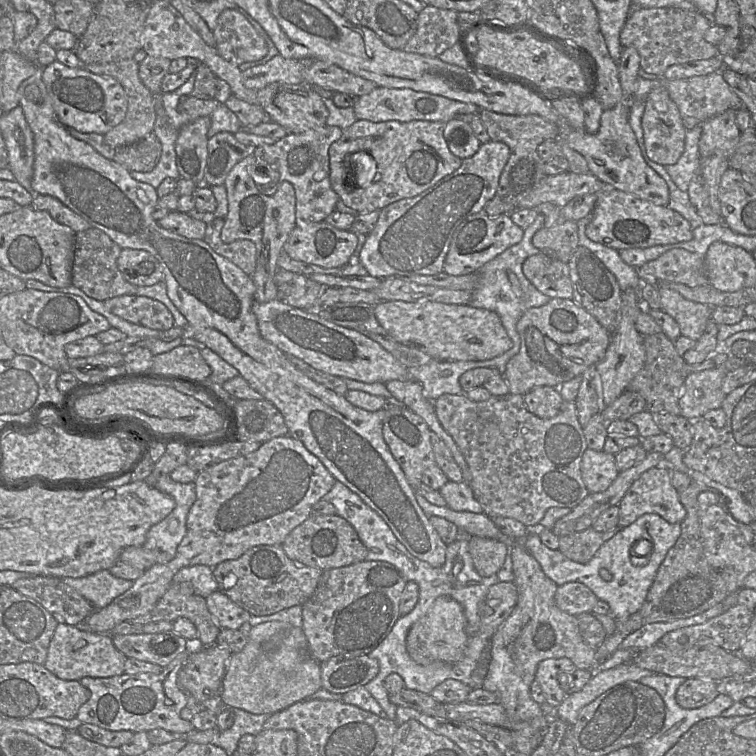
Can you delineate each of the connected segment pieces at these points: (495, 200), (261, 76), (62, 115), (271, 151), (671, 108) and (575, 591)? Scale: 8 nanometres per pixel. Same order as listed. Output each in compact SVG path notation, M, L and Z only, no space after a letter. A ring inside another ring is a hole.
M480 110L479 118L485 126L490 140L505 143L510 150L510 157L500 175L497 191L494 197L486 204L484 212L495 217L501 214L510 214L518 209L521 198L546 176L537 154L538 146L547 140L559 138L558 127L538 115L504 115L489 110Z
M280 54L275 55L264 64L248 68L242 72L246 87L259 90L272 83L301 84L305 66L314 60L288 59Z
M59 61L42 67L42 80L59 121L82 133L105 135L126 117L127 99L122 85L113 77L100 76L83 66L70 68Z
M326 124L300 133L289 132L273 144L260 145L255 148L253 155L257 160L258 170L261 167L262 188L273 189L275 187L275 189L278 189L284 181L288 181L293 185L296 195L295 215L297 227L306 227L324 221L328 215L336 210L336 204L340 199L330 183L329 147L341 137L342 133L342 128Z
M664 88L653 89L644 103L641 127L646 154L657 164L673 165L684 151L687 130L678 107Z
M569 582L558 586L555 593L556 606L574 616L592 613L598 601L594 592L580 582Z

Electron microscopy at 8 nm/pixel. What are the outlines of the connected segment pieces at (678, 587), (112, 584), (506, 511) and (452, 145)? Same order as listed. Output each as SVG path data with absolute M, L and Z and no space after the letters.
M695 481L679 493L679 499L686 509L686 517L680 523L681 534L663 560L640 610L625 620L618 620L615 632L609 635L596 650L596 671L600 669L601 663L620 648L628 635L642 626L690 618L721 603L730 594L738 592L737 573L734 568L715 570L706 563L703 557L698 505L698 496L703 492L719 493L716 489Z
M101 570L80 578L65 577L63 582L86 598L95 609L109 605L116 597L132 587L133 582Z
M445 394L435 402L437 417L462 452L471 473L470 486L489 517L507 517L527 527L540 524L549 508L574 508L589 494L582 479L581 464L587 450L584 428L580 425L574 402L565 402L558 415L542 419L526 407L524 396L509 394L474 402L466 394Z
M458 118L445 123L443 135L451 153L460 159L472 157L481 145L470 124Z

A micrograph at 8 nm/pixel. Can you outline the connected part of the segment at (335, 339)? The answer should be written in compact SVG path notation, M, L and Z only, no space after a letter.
M277 298L269 302L254 301L252 311L257 318L260 335L287 356L294 356L329 375L365 383L387 383L412 380L408 368L399 363L379 343L362 333L339 326L311 313L288 305Z

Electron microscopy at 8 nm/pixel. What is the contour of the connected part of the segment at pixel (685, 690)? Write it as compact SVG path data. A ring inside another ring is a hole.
M687 678L677 690L676 701L682 708L696 709L710 703L718 695L716 681Z

